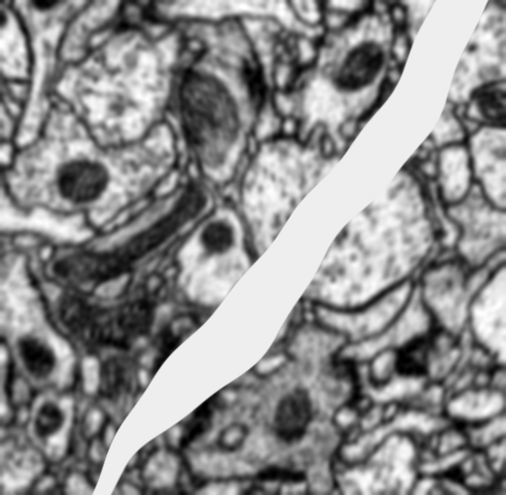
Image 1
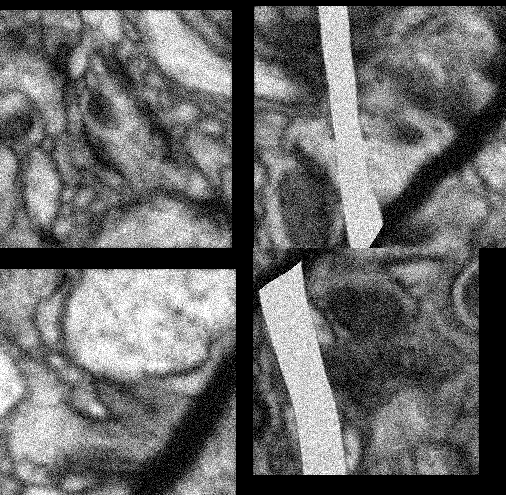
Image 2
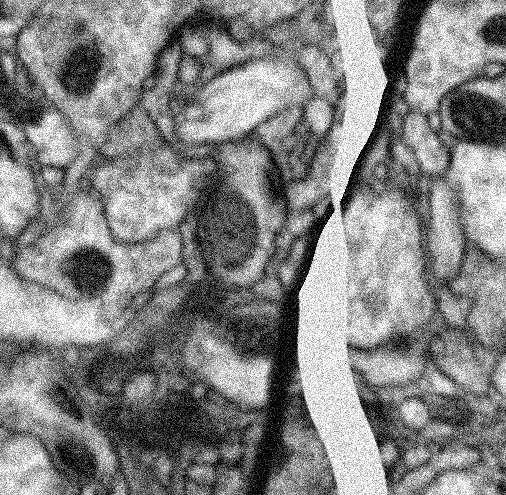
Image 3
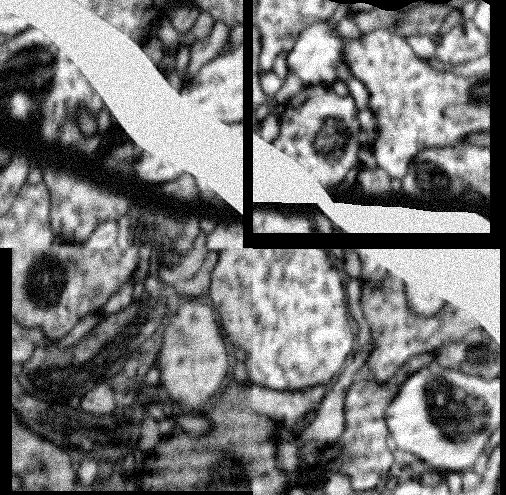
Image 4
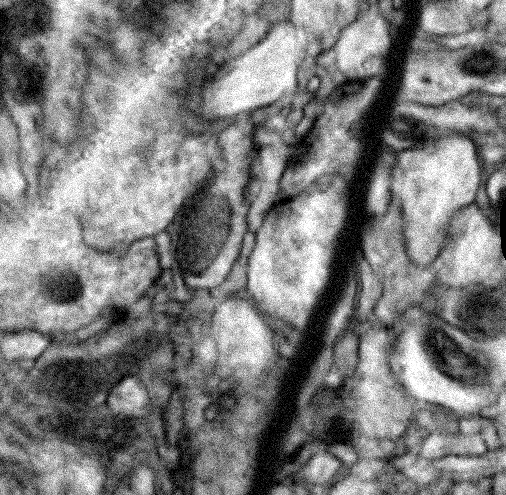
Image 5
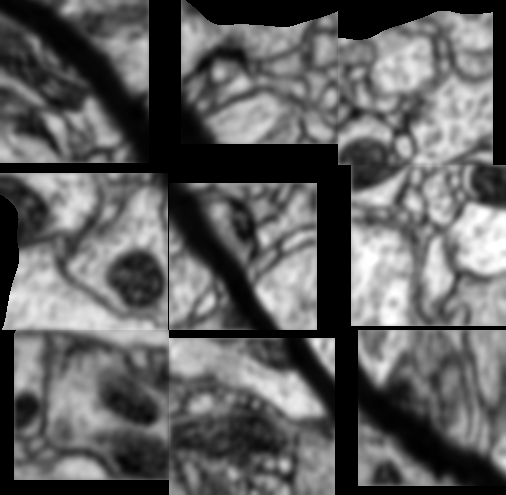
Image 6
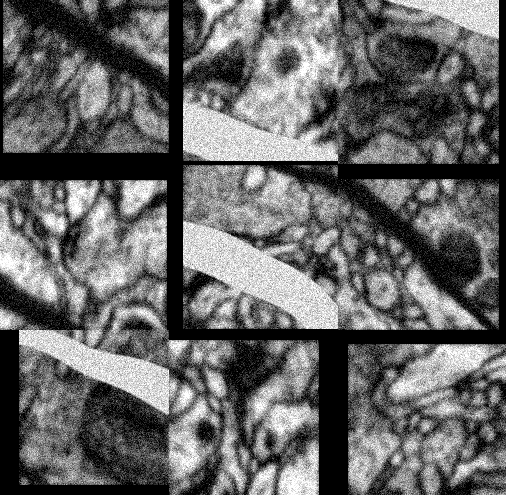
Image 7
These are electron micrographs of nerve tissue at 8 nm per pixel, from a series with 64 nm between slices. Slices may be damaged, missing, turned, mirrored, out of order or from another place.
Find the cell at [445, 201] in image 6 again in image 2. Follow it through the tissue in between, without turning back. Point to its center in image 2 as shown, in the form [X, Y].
[81, 155]

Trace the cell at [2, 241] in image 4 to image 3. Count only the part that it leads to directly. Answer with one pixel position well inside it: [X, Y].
[77, 259]

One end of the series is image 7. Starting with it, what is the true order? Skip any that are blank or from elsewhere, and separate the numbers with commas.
7, 2, 5, 4, 1, 3, 6

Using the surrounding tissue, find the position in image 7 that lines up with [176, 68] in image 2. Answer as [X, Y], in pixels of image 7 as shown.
[446, 377]

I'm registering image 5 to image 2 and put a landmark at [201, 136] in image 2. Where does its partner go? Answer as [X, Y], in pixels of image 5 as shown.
[271, 146]

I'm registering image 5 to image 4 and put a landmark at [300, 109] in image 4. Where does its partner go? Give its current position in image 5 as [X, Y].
[337, 103]

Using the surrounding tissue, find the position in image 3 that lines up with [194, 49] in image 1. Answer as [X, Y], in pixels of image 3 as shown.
[221, 171]

